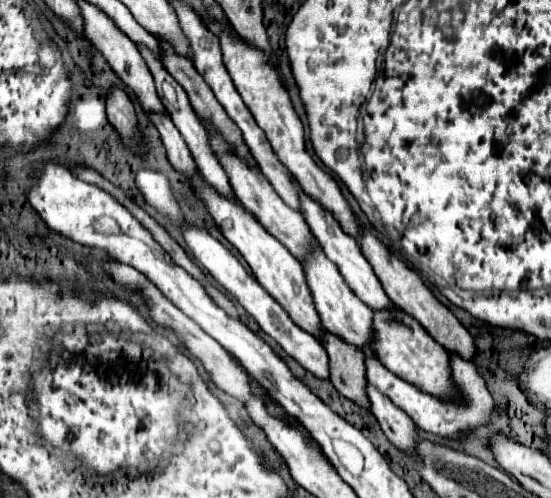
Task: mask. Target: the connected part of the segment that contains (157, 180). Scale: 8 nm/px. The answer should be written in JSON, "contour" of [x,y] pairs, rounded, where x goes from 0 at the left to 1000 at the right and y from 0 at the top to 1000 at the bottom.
{"contour":[[[252,339],[245,347],[245,367],[274,416],[289,420],[310,444],[332,444],[332,432],[325,424],[325,412],[314,396],[314,384],[299,351],[274,339]]]}

